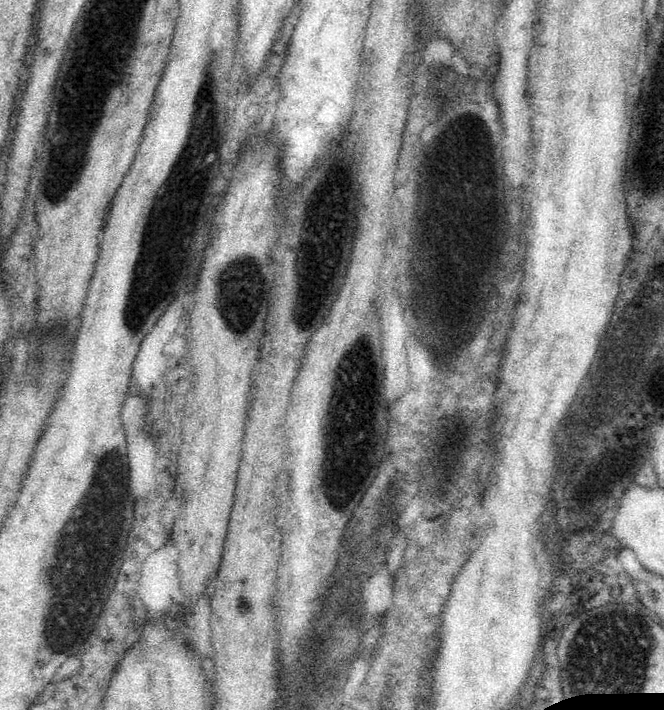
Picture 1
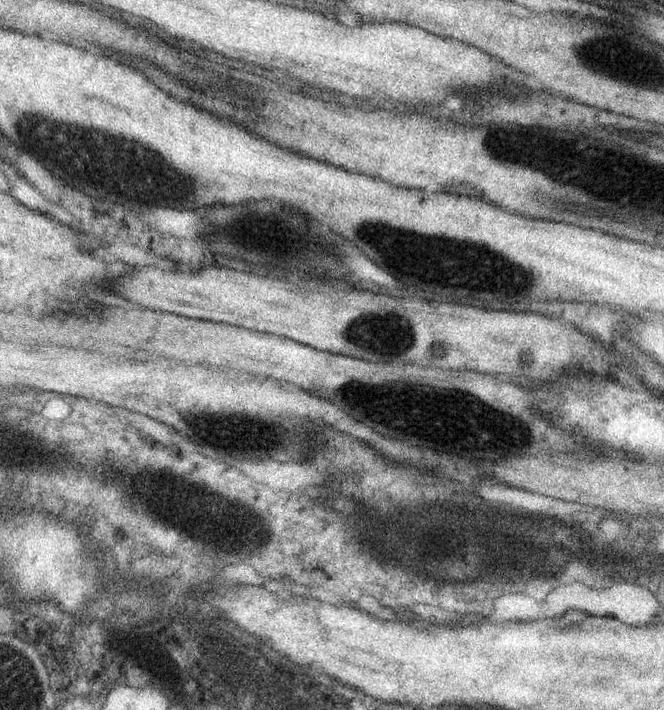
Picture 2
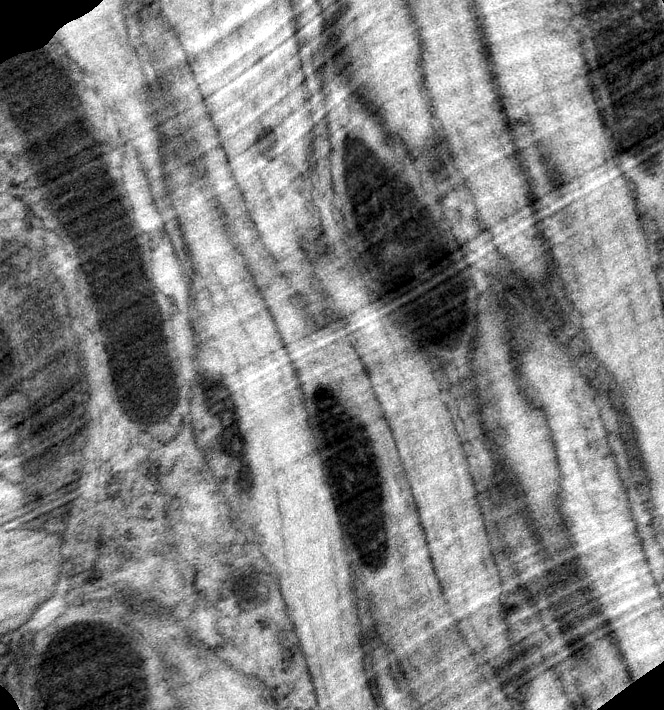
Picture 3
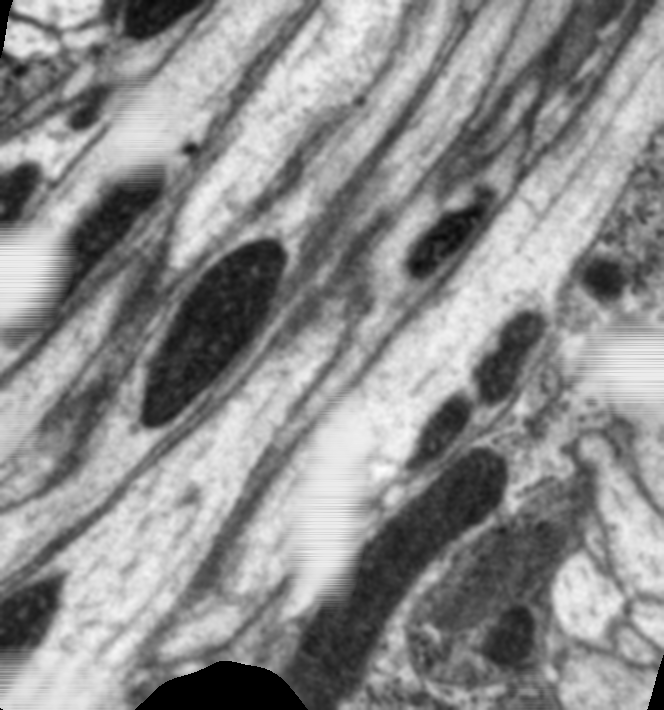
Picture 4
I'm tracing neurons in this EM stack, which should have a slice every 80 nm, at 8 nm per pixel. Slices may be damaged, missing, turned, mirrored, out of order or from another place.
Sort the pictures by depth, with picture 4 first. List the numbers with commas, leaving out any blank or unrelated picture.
4, 3, 2, 1

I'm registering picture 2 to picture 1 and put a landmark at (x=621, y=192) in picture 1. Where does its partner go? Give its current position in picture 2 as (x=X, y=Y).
(x=474, y=709)

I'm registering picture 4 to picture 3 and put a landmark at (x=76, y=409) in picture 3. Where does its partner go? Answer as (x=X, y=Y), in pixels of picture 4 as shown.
(x=519, y=536)

